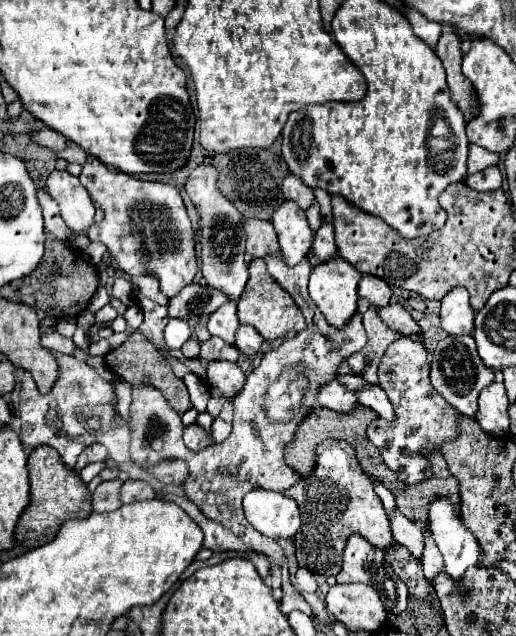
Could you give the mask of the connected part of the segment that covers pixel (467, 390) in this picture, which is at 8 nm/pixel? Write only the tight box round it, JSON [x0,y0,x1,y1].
[430,336,494,418]

